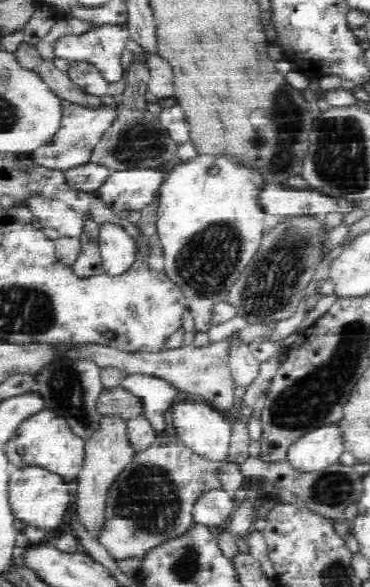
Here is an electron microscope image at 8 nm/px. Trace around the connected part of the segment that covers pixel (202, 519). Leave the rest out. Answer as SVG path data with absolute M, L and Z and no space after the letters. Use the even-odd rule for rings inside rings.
M213 490L201 496L194 508L194 524L209 528L226 529L230 524L234 509L234 497L227 491Z

